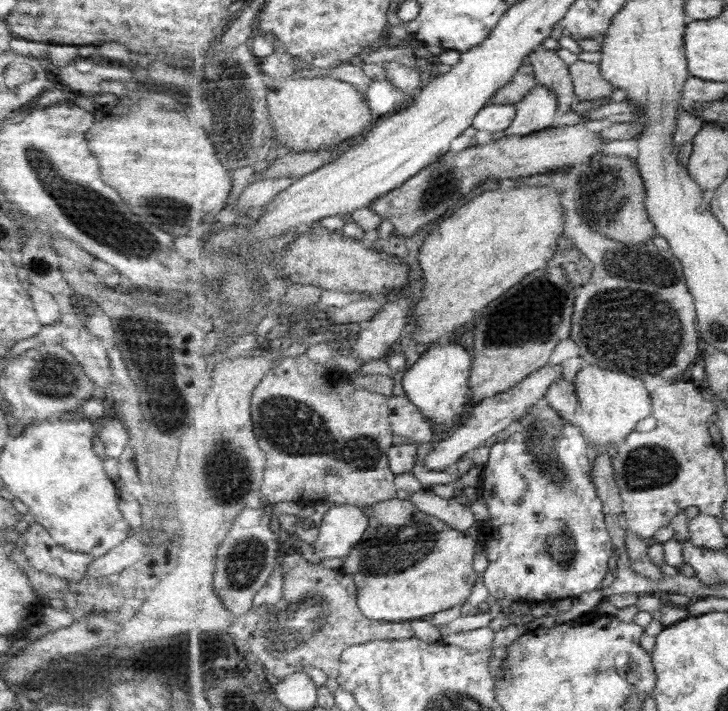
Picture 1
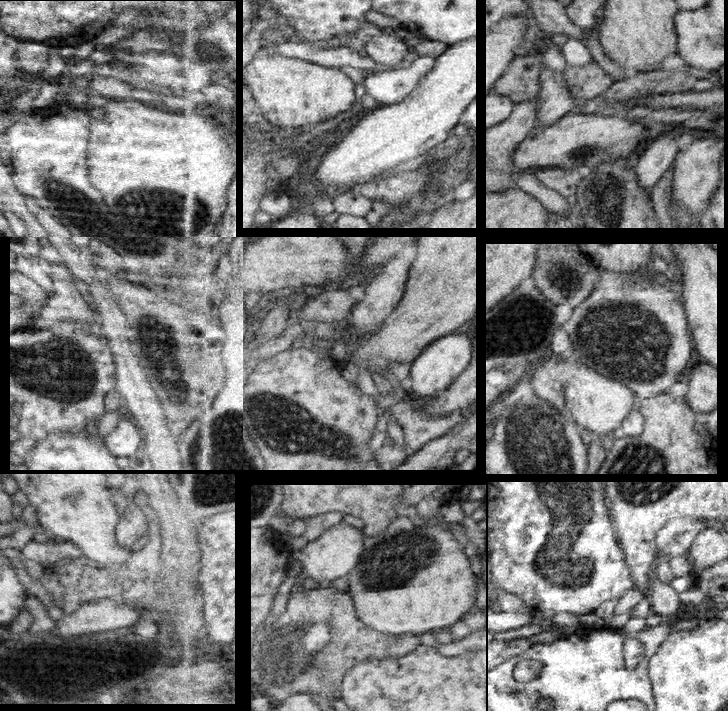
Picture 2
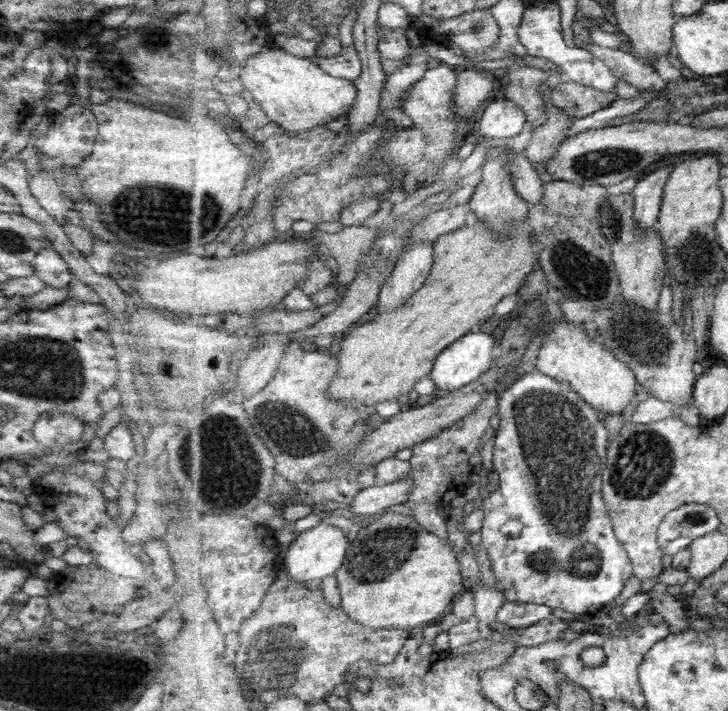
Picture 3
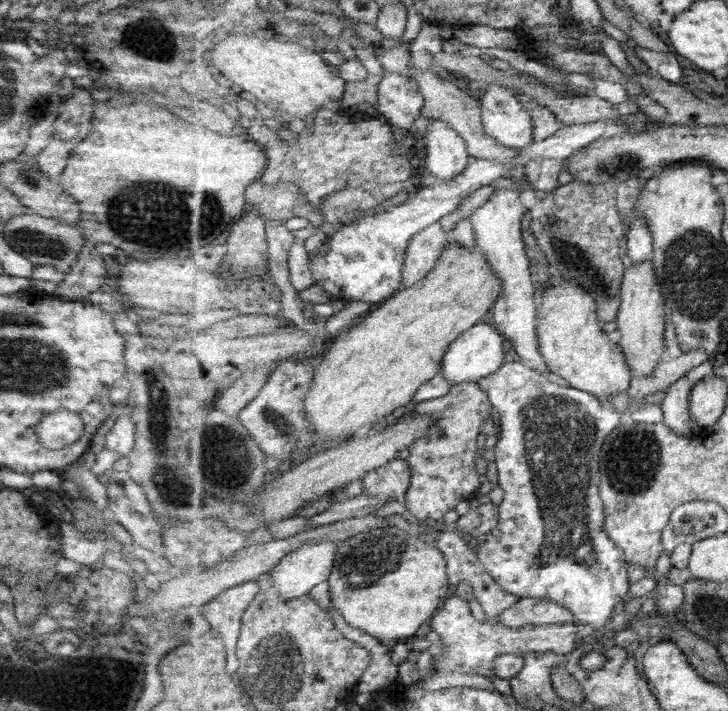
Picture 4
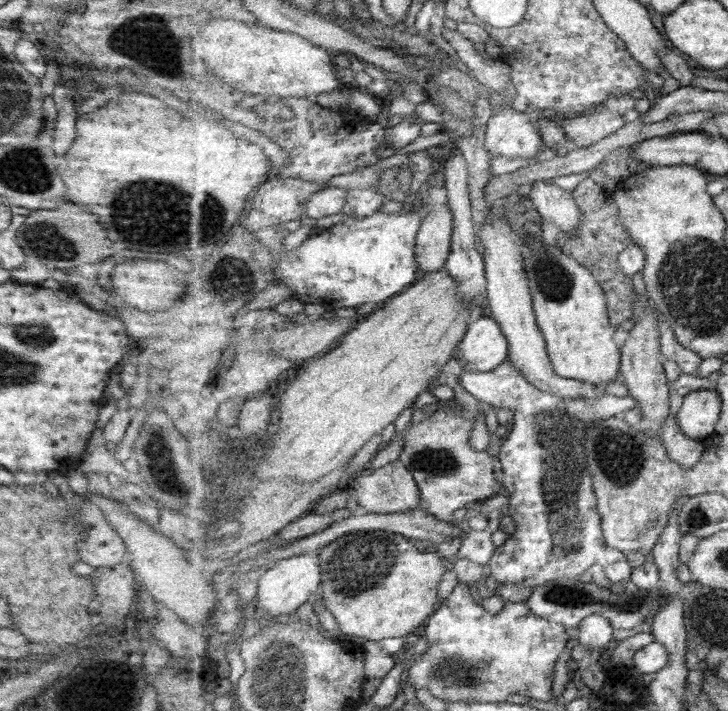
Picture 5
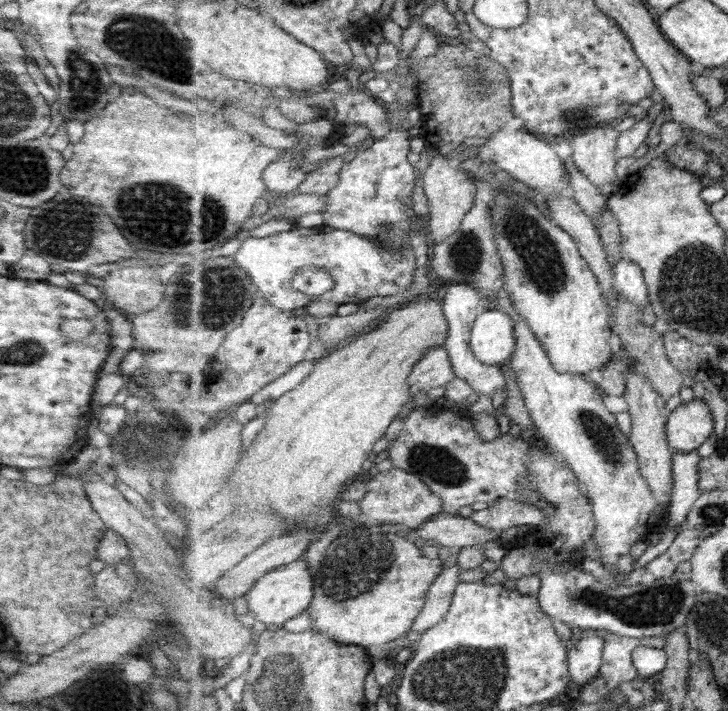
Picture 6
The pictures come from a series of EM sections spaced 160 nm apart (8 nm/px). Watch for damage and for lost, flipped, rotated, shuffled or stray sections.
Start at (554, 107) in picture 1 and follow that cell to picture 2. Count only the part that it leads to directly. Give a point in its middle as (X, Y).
(497, 162)

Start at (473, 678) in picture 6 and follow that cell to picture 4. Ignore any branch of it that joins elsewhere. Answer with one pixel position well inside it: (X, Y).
(469, 644)

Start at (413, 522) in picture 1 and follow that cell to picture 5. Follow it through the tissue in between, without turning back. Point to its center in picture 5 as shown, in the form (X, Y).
(378, 585)

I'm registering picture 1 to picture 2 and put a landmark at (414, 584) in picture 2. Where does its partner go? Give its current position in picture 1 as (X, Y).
(406, 574)

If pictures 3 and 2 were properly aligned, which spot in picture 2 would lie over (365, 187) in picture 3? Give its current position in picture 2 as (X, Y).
(356, 178)

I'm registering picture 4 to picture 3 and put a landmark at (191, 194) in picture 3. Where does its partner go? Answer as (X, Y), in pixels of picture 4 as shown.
(191, 194)

